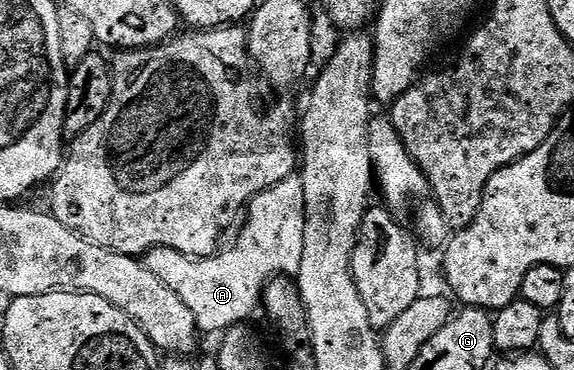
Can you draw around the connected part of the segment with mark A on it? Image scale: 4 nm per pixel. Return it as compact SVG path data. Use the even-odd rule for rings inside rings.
M294 175L283 179L283 183L275 183L275 187L271 187L267 191L263 191L259 196L254 197L247 206L247 212L243 217L243 224L240 226L241 234L237 237L237 242L228 249L228 247L222 248L220 252L211 257L188 257L183 255L179 251L174 249L168 249L168 247L159 247L148 254L147 261L150 266L155 267L157 278L163 283L167 283L167 287L171 287L171 291L175 291L175 295L179 295L179 299L183 299L183 303L187 303L187 307L195 315L197 320L198 330L204 331L205 329L209 333L218 333L218 335L224 334L226 331L240 326L245 323L245 320L252 315L253 312L258 312L259 306L263 301L263 294L265 286L269 284L270 280L274 277L284 277L286 275L296 275L299 271L299 267L303 263L303 227L305 226L305 200L303 199L303 183L300 176Z

